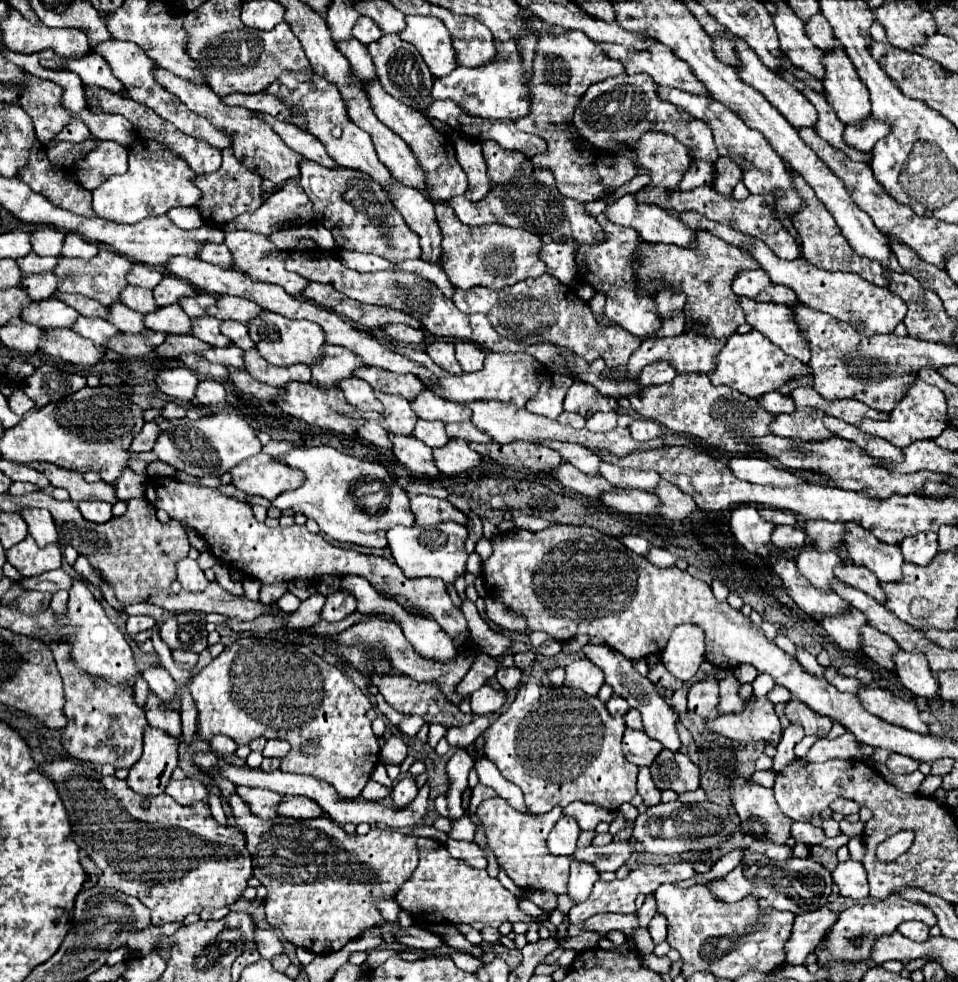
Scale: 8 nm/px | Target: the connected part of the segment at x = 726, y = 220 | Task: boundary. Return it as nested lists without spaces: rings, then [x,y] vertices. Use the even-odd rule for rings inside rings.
[[[706,185],[706,187],[696,187],[692,191],[666,191],[662,187],[644,187],[642,191],[636,193],[636,201],[638,203],[646,203],[646,205],[658,205],[664,209],[674,209],[676,213],[684,213],[684,211],[696,211],[700,215],[704,215],[710,221],[728,225],[748,237],[754,237],[758,241],[764,241],[780,259],[798,259],[800,257],[800,245],[796,243],[796,239],[784,231],[782,223],[776,219],[774,215],[774,199],[772,195],[750,195],[744,201],[734,199],[732,195],[718,195],[714,191],[714,187]]]

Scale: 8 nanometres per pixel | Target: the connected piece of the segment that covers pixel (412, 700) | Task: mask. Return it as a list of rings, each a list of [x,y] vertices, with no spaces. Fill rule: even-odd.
[[[386,675],[386,677],[372,677],[370,679],[378,689],[380,693],[384,695],[386,703],[392,705],[398,713],[404,713],[404,715],[418,715],[422,717],[426,723],[440,723],[444,727],[460,727],[460,725],[468,725],[474,715],[464,715],[458,707],[450,705],[448,699],[438,691],[438,687],[434,687],[434,683],[418,683],[406,675]]]

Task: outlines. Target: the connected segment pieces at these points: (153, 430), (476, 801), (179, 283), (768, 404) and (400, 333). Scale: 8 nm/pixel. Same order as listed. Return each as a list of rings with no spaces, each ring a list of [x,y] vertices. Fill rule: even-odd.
[[[150,421],[144,425],[142,433],[134,439],[134,443],[130,445],[130,451],[132,453],[140,453],[140,451],[152,451],[154,449],[154,443],[158,439],[158,435],[162,433],[162,429],[158,427],[158,423]]]
[[[478,783],[474,789],[472,789],[472,801],[469,804],[469,813],[475,814],[478,808],[478,805],[482,803],[482,801],[486,801],[486,799],[492,799],[492,797],[496,797],[498,793],[494,791],[494,789],[490,789],[490,787],[486,787],[486,785],[482,785],[482,783]]]
[[[164,275],[162,283],[158,283],[158,287],[154,287],[152,293],[154,293],[156,305],[164,307],[164,305],[178,303],[178,299],[182,297],[196,295],[196,289],[190,283],[186,283],[184,279],[178,279],[174,275]]]
[[[772,391],[762,395],[762,399],[758,399],[758,403],[762,403],[762,407],[766,407],[770,413],[780,415],[780,413],[792,413],[796,409],[792,397],[780,393],[780,391]]]
[[[390,325],[390,327],[386,327],[384,335],[388,335],[394,341],[408,343],[408,345],[420,345],[426,341],[426,333],[422,329],[412,329],[406,325]]]

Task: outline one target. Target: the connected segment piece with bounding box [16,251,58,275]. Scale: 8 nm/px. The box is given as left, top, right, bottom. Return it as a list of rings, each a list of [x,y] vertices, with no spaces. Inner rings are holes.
[[[30,251],[30,255],[26,255],[26,257],[18,259],[16,263],[18,263],[18,267],[20,267],[20,271],[22,271],[22,273],[30,275],[30,273],[52,271],[52,269],[56,267],[56,261],[58,261],[56,257],[54,257],[54,259],[50,259],[50,257],[40,257],[40,255],[36,255],[34,251]]]

